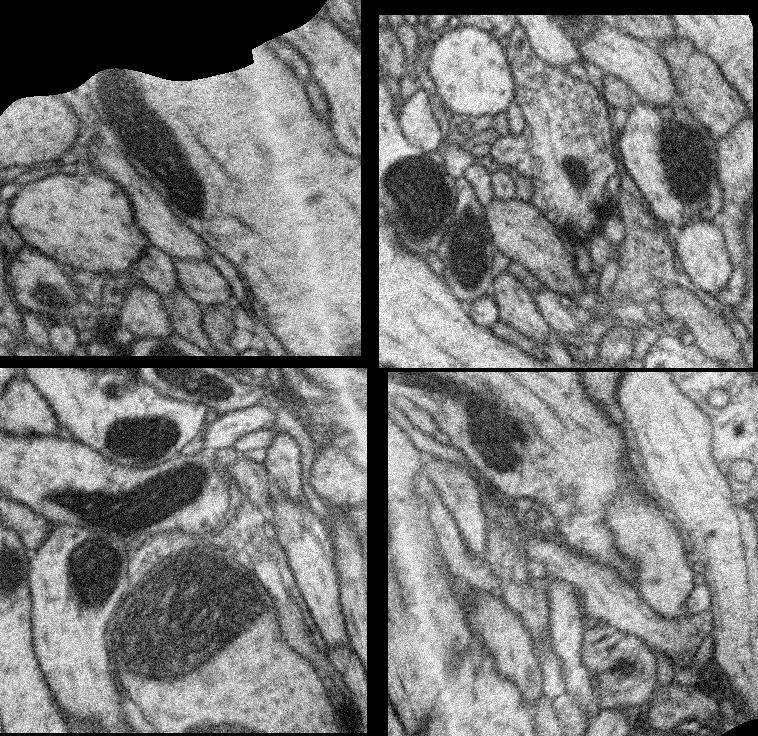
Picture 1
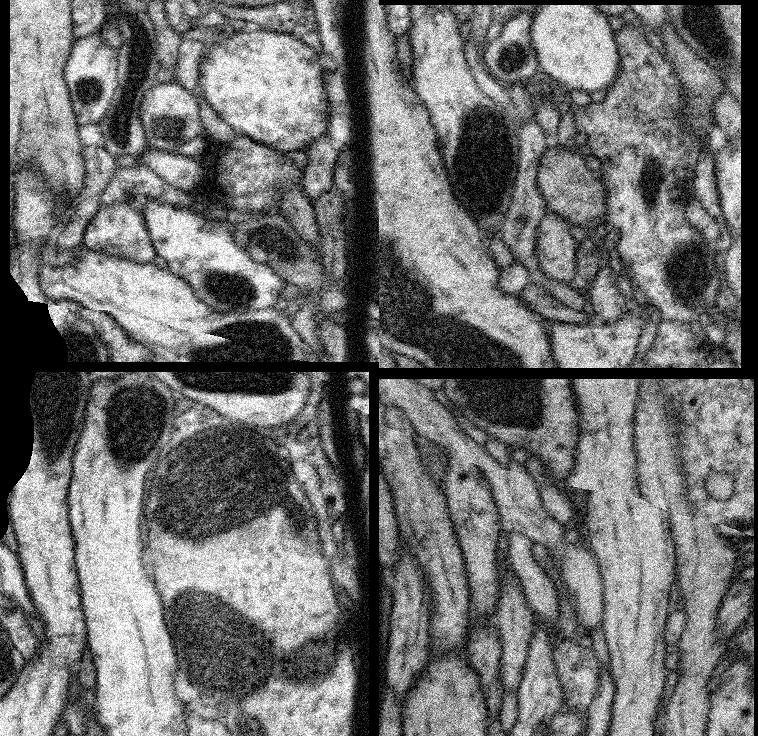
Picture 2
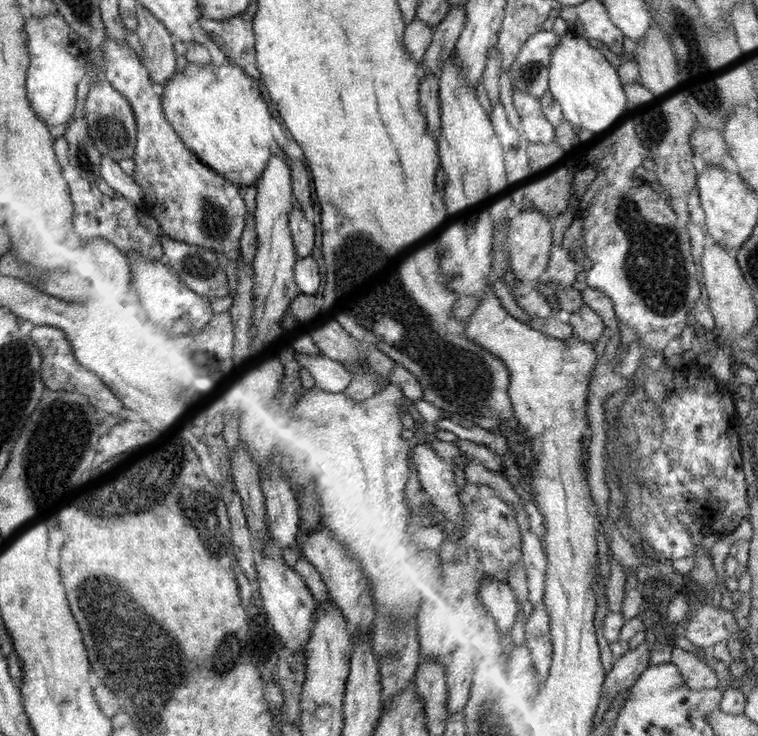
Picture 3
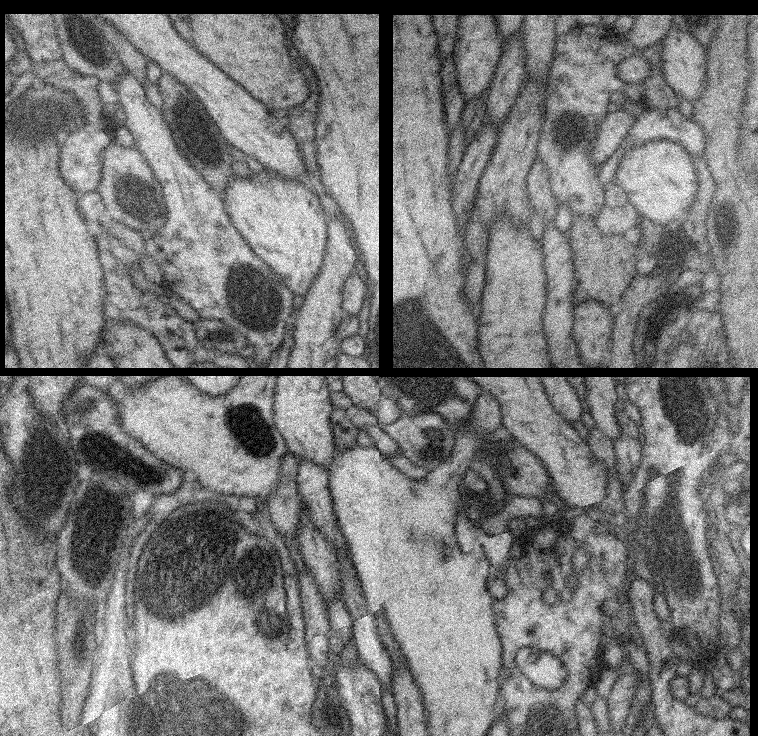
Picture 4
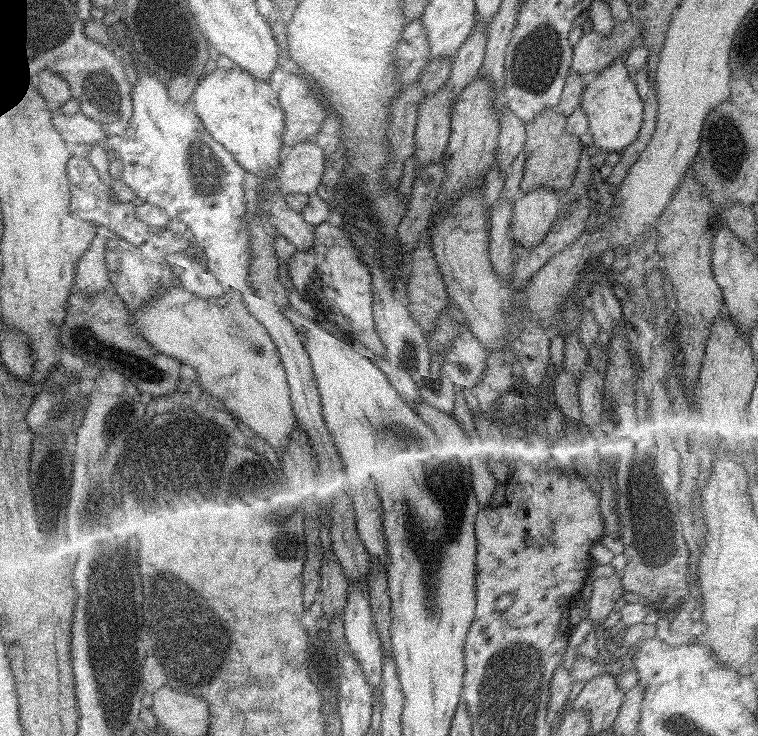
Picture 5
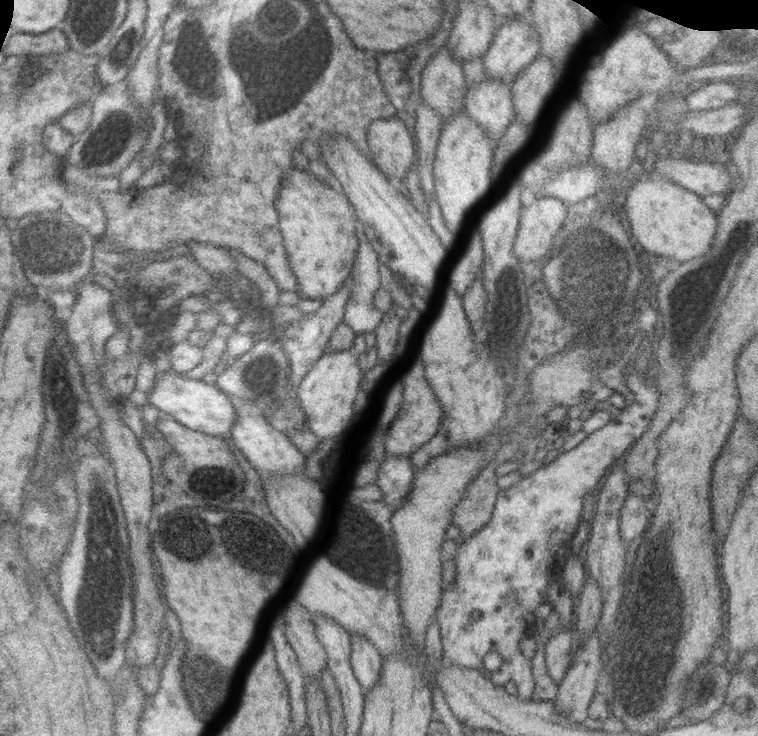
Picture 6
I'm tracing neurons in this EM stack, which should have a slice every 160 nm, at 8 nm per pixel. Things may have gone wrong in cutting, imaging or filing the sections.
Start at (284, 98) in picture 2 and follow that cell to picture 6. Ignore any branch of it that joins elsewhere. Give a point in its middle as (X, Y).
(320, 226)

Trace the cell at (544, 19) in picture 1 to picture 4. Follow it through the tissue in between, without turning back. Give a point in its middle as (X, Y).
(685, 59)

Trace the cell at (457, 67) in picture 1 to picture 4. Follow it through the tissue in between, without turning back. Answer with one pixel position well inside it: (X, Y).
(661, 177)

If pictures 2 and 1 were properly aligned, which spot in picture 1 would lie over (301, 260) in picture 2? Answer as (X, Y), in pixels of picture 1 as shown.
(197, 387)

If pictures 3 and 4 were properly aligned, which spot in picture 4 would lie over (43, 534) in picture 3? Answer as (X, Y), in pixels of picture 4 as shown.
(116, 641)

